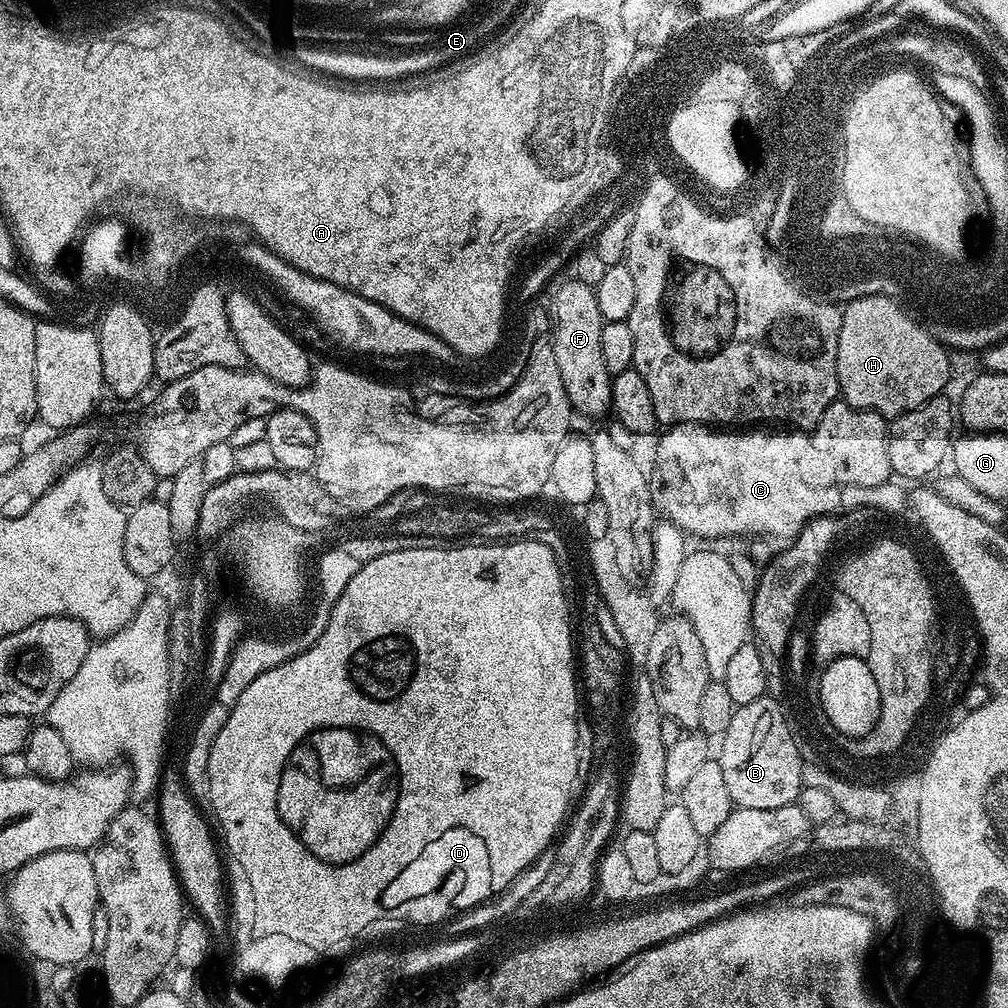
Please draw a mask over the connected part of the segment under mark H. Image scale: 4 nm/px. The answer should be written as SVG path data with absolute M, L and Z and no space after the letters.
M864 296L860 300L849 300L842 308L842 330L838 334L836 373L840 396L850 406L876 412L885 418L900 416L922 406L922 402L930 402L930 398L941 395L952 372L952 364L948 361L949 349L898 305L895 299L886 296Z

